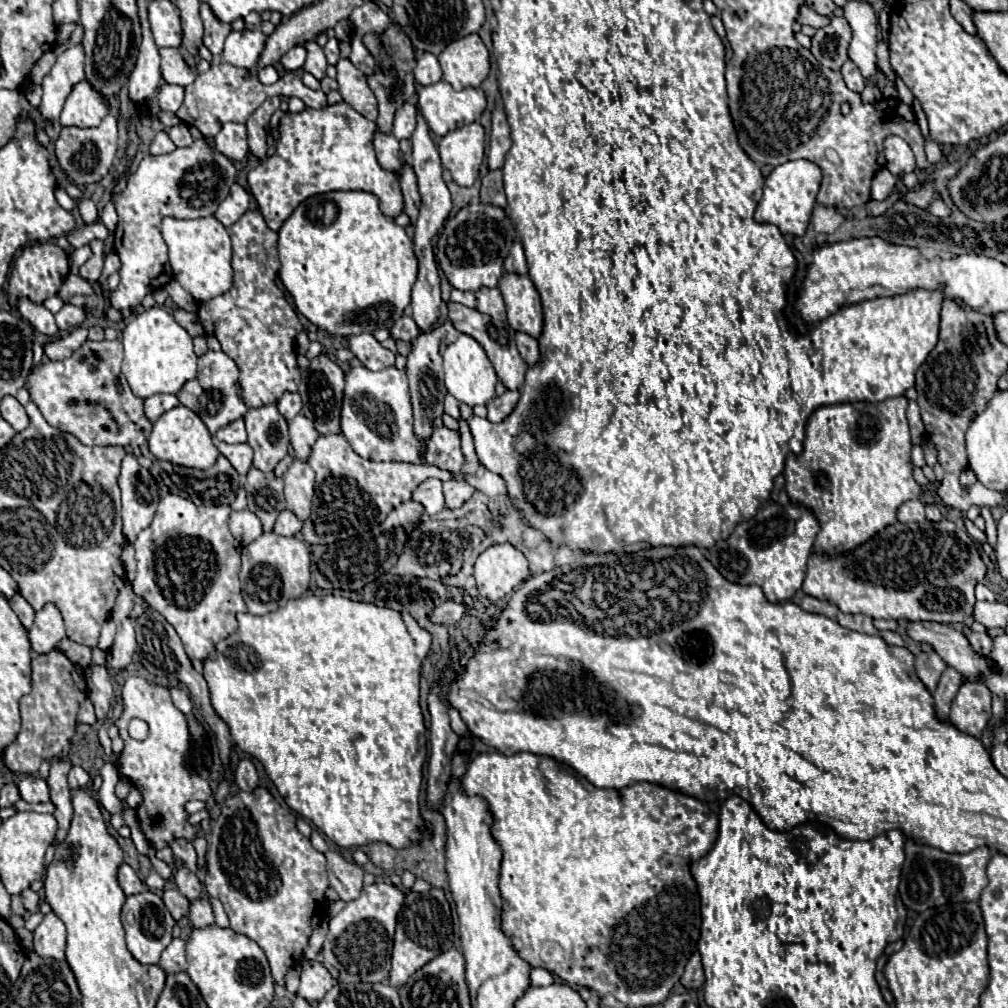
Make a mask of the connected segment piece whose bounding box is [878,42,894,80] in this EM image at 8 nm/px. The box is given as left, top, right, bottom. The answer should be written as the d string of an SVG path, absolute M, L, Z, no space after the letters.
M884 42L878 44L878 66L882 68L882 72L884 72L890 80L894 80L892 68L890 68L890 64L888 64L888 46L886 46Z

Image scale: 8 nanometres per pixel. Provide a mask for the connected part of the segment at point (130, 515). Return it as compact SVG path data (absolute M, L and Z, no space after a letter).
M134 454L124 456L118 484L122 490L122 534L132 544L136 536L150 526L156 514L158 486L152 474L138 464Z

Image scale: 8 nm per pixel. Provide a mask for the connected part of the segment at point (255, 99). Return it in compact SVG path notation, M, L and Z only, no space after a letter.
M212 60L210 70L204 74L198 74L194 84L190 84L190 88L186 88L186 98L184 98L182 106L178 108L176 116L188 126L196 126L204 136L214 138L226 122L246 122L252 116L252 112L270 96L288 96L288 98L296 96L308 108L326 106L326 94L322 90L306 88L302 84L302 78L296 76L294 72L286 72L284 76L280 76L280 80L276 84L264 86L254 74L250 74L250 70L232 66L224 60Z

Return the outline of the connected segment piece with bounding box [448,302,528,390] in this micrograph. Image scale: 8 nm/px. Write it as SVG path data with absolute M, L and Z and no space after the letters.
M448 302L448 318L452 320L454 328L462 334L468 334L472 336L488 354L490 362L494 364L494 370L500 378L500 382L508 388L508 390L518 390L522 384L524 384L524 374L528 370L526 362L520 358L518 350L516 350L516 332L510 328L510 324L506 328L500 326L500 330L492 324L492 318L478 312L476 308L468 308L464 304L458 304L458 302Z

